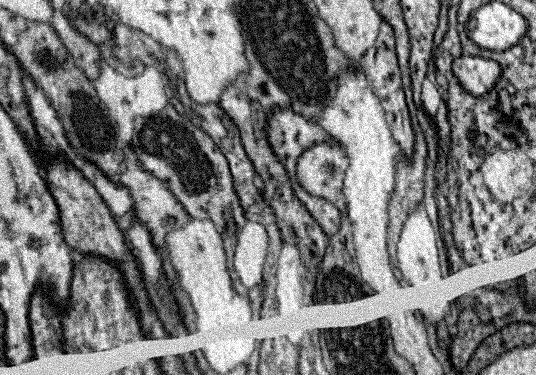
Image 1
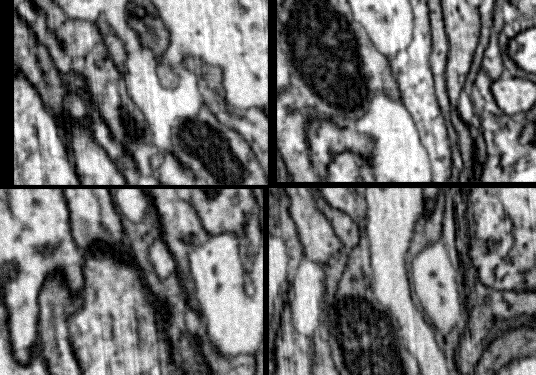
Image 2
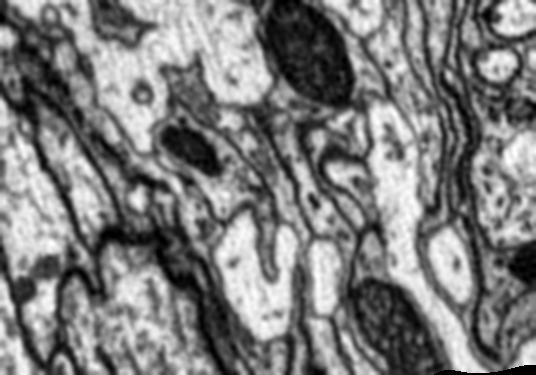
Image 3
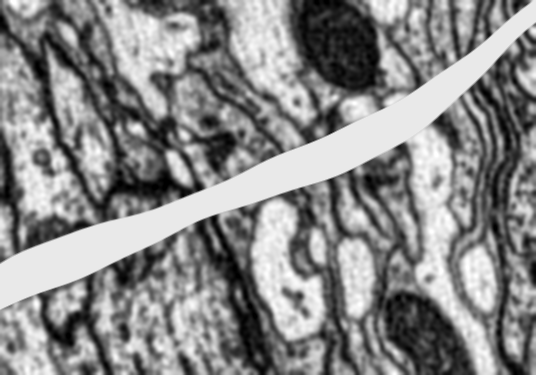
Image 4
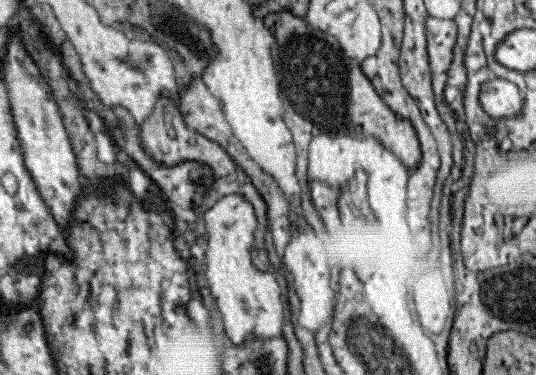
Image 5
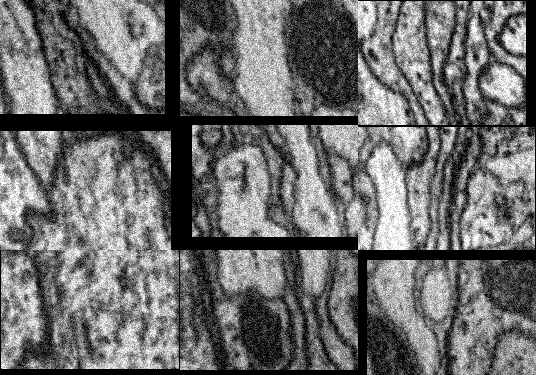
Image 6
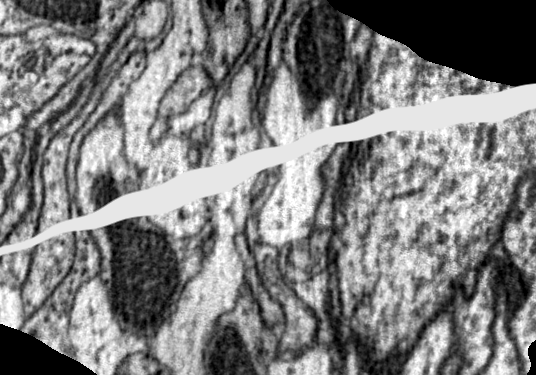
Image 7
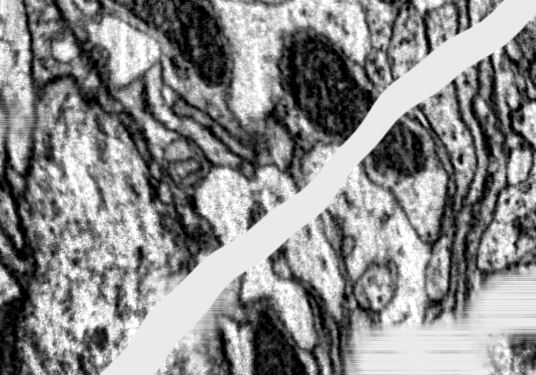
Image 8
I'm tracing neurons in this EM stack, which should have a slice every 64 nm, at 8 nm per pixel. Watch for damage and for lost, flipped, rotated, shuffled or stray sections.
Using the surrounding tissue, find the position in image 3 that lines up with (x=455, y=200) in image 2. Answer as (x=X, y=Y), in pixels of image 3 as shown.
(x=456, y=167)

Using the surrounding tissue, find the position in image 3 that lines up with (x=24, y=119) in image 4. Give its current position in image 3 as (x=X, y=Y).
(x=3, y=146)

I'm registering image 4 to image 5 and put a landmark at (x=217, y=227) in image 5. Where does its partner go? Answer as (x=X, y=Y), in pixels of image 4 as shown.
(x=263, y=218)

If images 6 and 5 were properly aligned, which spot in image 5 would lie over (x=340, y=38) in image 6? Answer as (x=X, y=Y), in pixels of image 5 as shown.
(x=334, y=73)

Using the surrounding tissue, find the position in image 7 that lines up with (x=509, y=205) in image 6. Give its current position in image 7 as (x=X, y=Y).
(x=37, y=60)

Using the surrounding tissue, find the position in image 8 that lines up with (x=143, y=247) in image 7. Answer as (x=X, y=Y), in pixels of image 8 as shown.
(x=337, y=112)

